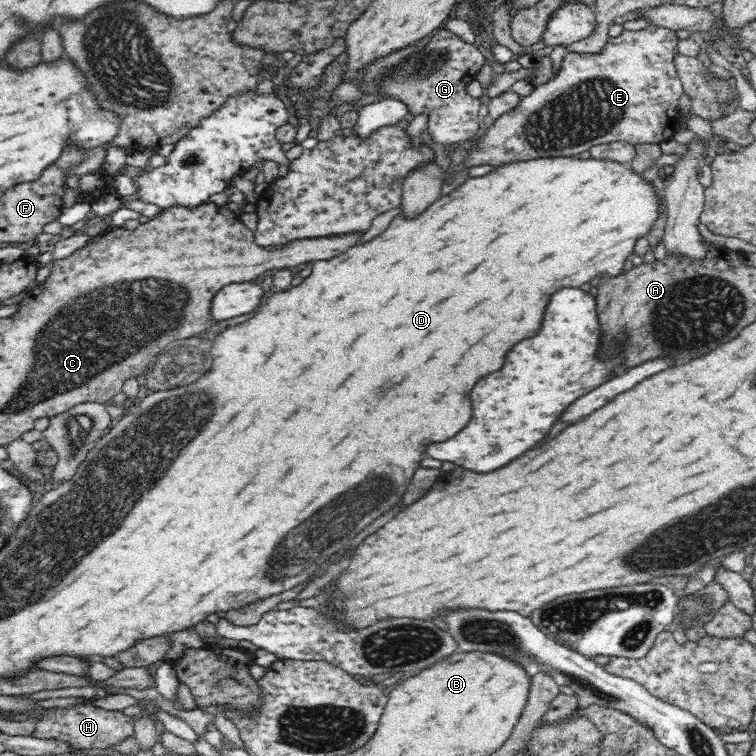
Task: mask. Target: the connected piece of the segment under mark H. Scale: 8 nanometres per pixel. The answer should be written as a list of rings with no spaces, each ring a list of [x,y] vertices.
[[[92,703],[76,704],[70,708],[49,708],[46,716],[42,716],[35,724],[32,732],[34,738],[54,739],[66,742],[71,748],[108,748],[120,744],[128,736],[135,734],[135,725],[132,716],[123,712],[103,710]]]

